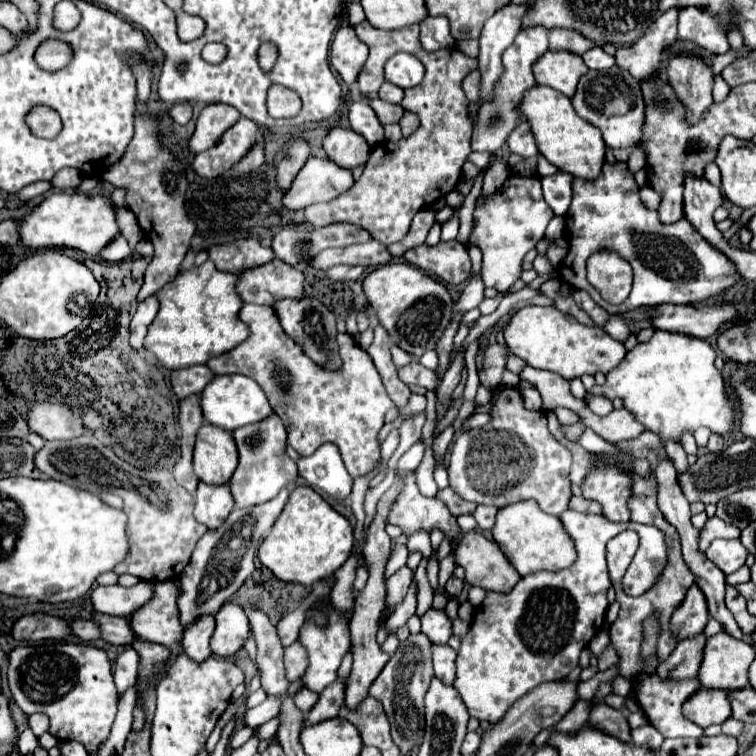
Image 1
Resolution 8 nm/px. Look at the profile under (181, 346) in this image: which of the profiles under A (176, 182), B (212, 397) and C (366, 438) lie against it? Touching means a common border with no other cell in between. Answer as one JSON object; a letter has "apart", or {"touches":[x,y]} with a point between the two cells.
{"A":{"touches":[168,281]},"B":"apart","C":{"touches":[240,342]}}

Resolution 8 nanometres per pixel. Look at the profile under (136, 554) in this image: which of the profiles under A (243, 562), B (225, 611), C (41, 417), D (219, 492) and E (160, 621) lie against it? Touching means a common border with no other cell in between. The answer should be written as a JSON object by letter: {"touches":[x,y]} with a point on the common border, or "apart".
{"A":{"touches":[192,552]},"B":"apart","C":{"touches":[65,439]},"D":{"touches":[194,515]},"E":{"touches":[165,579]}}

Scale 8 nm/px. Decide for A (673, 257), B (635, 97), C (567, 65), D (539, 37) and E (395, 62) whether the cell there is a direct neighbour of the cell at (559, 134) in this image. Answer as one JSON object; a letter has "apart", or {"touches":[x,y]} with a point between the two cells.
{"A":{"touches":[591,179]},"B":{"touches":[588,122]},"C":{"touches":[555,90]},"D":{"touches":[522,98]},"E":"apart"}

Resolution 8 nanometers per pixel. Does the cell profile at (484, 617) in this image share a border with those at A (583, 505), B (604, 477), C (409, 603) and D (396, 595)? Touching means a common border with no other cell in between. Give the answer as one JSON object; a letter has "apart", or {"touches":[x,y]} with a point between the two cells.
{"A":{"touches":[581,511]},"B":{"touches":[612,521]},"C":"apart","D":"apart"}

